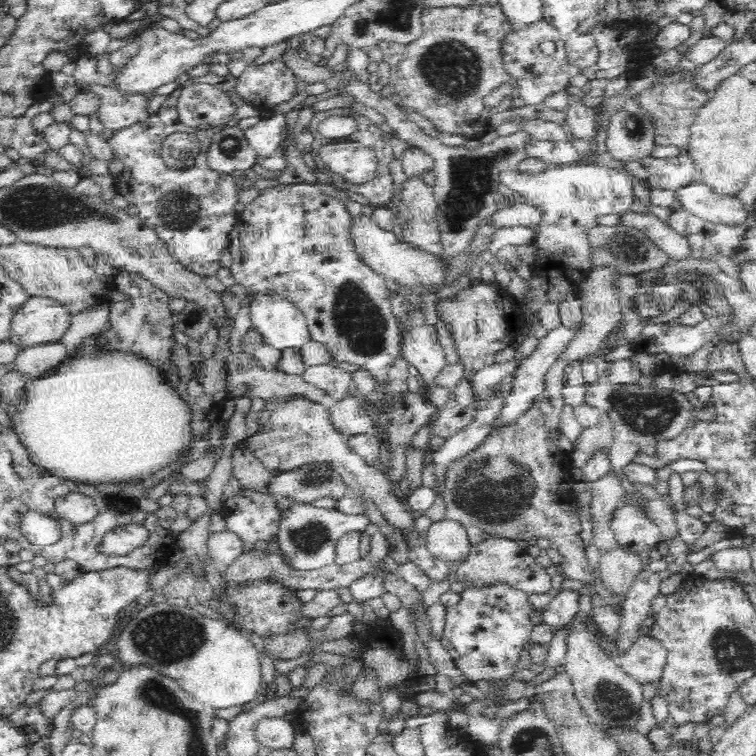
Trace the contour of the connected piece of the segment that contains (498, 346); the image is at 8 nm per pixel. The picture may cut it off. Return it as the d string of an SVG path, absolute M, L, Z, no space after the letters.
M482 279L471 283L459 296L440 299L436 307L440 318L451 325L457 354L459 360L464 363L465 378L469 381L478 370L495 362L496 352L514 344L519 326L525 322L521 303L516 302L506 288L500 287L496 282L484 282Z

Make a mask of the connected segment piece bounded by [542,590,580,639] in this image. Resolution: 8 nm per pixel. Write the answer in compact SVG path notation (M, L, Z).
M562 591L552 598L550 603L544 608L543 622L552 630L552 639L557 632L564 628L564 624L572 622L572 618L579 611L577 591Z

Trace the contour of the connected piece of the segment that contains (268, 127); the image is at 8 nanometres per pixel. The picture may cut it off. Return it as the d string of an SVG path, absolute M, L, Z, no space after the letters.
M272 114L268 118L261 118L258 124L243 131L248 145L254 149L258 158L268 158L276 154L276 147L282 142L281 127L286 120L285 114Z

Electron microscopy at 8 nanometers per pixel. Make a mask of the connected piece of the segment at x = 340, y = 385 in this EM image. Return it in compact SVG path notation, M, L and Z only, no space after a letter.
M330 364L307 366L302 375L309 384L328 391L335 402L348 396L351 389L350 373Z

